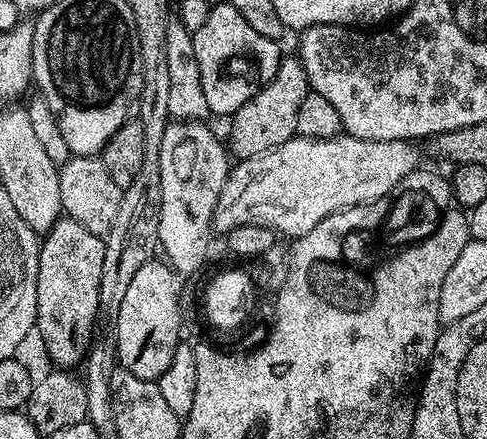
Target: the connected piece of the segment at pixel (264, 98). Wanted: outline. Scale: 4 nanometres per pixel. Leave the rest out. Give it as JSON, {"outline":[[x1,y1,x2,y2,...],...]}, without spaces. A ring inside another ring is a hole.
{"outline":[[282,57,273,79,251,100,247,100,247,104,240,106,231,115,231,122,234,122,234,126,229,130,227,142,232,153,234,155,237,153,238,159,253,158,256,154,265,154,292,140,297,134,299,107,303,105,303,100,309,93,311,91,307,72,303,68,300,57],[244,122,254,122,257,126,244,126]]}

